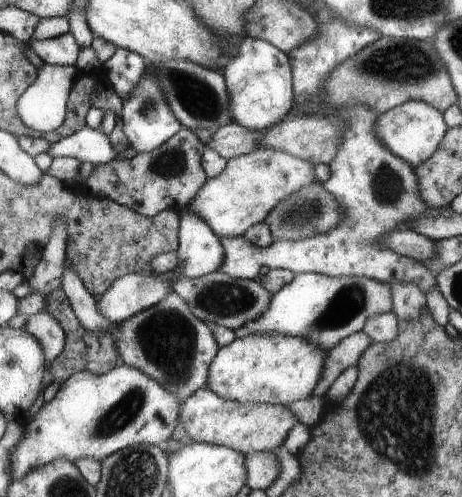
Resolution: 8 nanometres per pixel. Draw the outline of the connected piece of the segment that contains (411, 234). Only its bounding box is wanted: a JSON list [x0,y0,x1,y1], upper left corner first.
[382,229,436,262]

